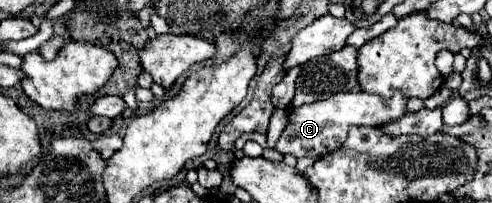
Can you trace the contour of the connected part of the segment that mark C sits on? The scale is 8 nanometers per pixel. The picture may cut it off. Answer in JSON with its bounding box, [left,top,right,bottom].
[276,92,406,158]

